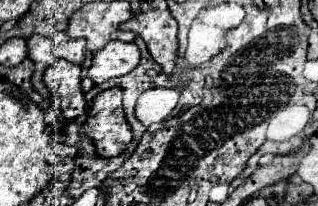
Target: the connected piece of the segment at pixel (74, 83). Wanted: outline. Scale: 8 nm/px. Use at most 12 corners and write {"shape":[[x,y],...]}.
{"shape":[[57,60],[45,84],[65,118],[85,112],[81,66]]}

